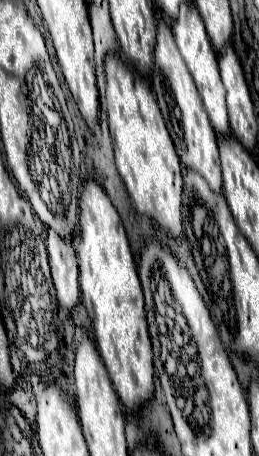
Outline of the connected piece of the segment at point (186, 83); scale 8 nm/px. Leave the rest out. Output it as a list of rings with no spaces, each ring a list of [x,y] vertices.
[[[164,17],[158,19],[158,43],[154,51],[154,63],[160,69],[162,75],[166,75],[174,97],[176,105],[182,111],[182,129],[184,129],[184,139],[186,139],[186,165],[196,169],[210,185],[212,191],[222,191],[222,173],[220,173],[220,163],[218,163],[218,143],[216,143],[216,131],[210,125],[210,119],[206,115],[206,109],[202,107],[202,99],[198,99],[198,89],[194,87],[194,79],[190,79],[190,71],[186,71],[186,63],[182,63],[182,55],[178,55],[178,47],[174,43],[174,35],[170,25],[164,21]]]

